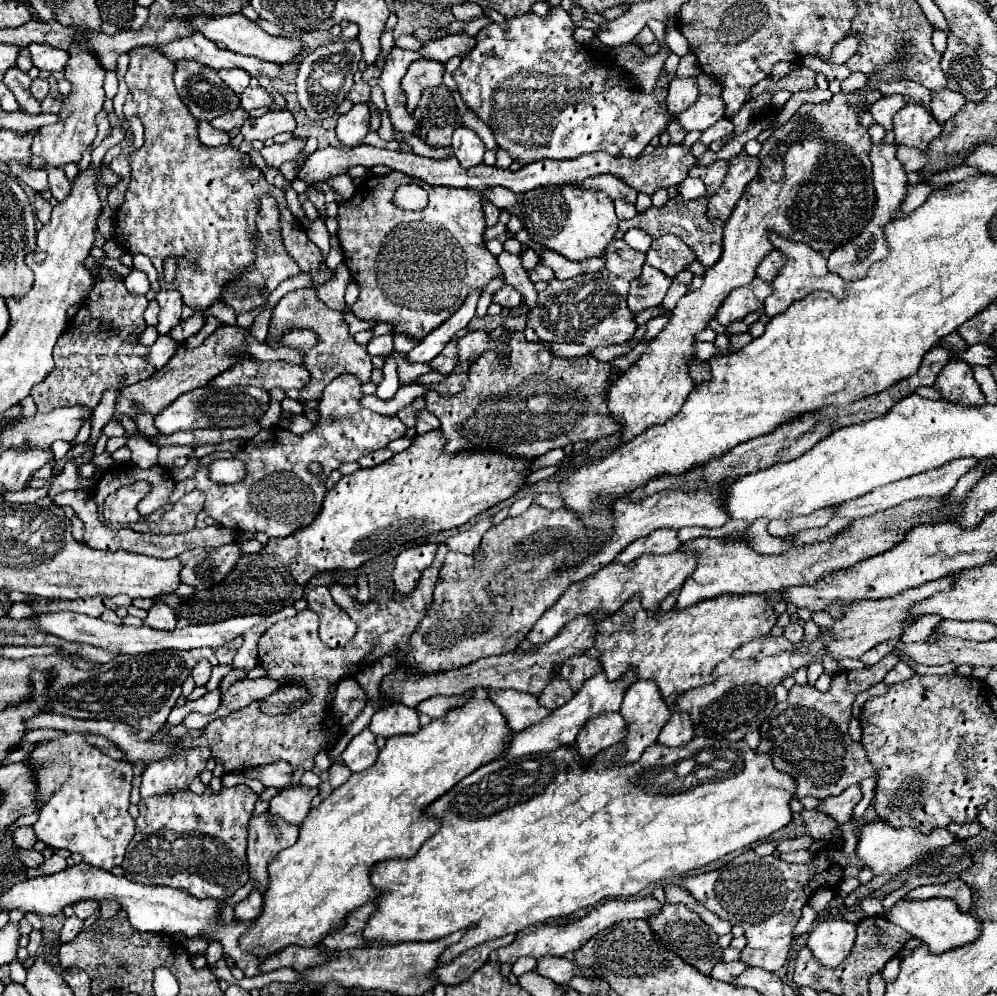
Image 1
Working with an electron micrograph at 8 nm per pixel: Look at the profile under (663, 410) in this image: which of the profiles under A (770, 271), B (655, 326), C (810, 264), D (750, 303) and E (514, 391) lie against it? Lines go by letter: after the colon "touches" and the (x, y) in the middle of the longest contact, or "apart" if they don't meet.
A: touches (760, 262)
B: touches (662, 328)
C: touches (793, 241)
D: touches (729, 295)
E: touches (609, 406)

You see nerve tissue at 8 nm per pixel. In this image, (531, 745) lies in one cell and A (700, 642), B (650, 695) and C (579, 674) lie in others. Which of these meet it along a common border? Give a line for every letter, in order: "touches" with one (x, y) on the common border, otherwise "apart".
A: touches (621, 675)
B: touches (625, 694)
C: touches (586, 680)

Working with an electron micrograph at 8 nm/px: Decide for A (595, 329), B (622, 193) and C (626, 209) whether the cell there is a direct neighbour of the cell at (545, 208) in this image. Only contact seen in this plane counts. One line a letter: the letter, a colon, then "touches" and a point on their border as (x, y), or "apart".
A: touches (606, 248)
B: touches (598, 189)
C: touches (615, 211)

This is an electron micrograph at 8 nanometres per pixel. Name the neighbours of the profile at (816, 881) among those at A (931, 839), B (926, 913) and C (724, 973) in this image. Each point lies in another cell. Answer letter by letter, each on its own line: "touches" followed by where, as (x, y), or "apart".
A: touches (860, 859)
B: apart
C: touches (745, 962)

